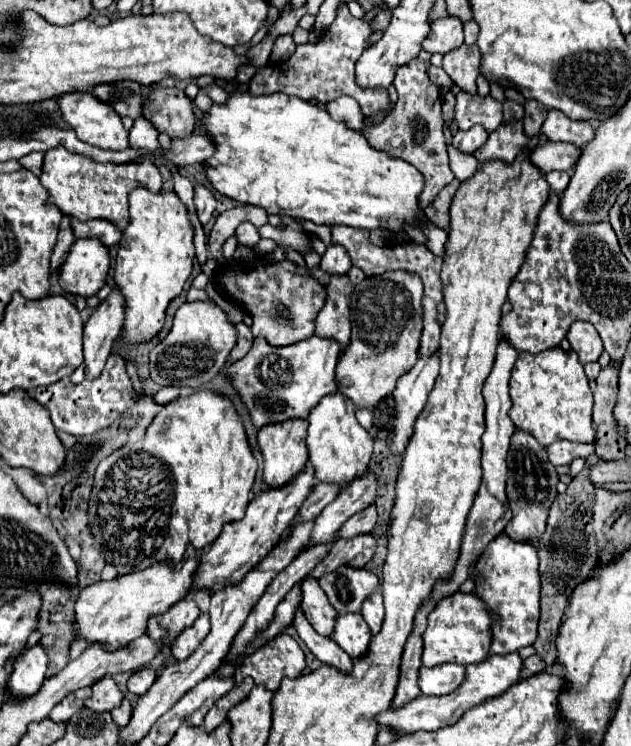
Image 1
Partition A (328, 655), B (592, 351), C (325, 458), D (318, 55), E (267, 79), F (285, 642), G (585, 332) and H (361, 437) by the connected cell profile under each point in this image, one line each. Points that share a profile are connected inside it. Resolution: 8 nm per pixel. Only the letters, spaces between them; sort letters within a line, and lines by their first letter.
A
B G
C H
D E
F

